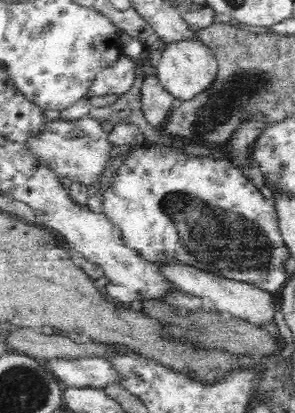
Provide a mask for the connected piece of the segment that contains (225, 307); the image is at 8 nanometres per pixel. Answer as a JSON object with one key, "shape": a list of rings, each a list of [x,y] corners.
{"shape":[[[170,267],[160,268],[168,280],[178,284],[183,292],[208,299],[210,307],[223,315],[230,315],[256,325],[260,328],[268,327],[276,321],[277,295],[262,291],[259,287],[254,287],[251,283],[237,282],[233,279],[226,279],[219,275],[197,270],[192,267]]]}

